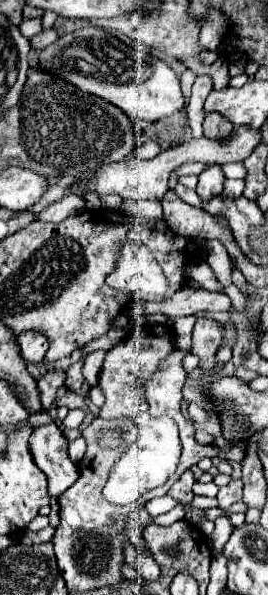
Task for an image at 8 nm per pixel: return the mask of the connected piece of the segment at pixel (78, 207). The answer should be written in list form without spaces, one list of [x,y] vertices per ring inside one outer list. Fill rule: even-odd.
[[[64,196],[60,200],[56,200],[54,204],[50,204],[46,210],[42,210],[40,214],[36,214],[36,220],[42,222],[60,222],[62,218],[68,218],[70,214],[80,214],[86,210],[86,202],[80,196]]]

